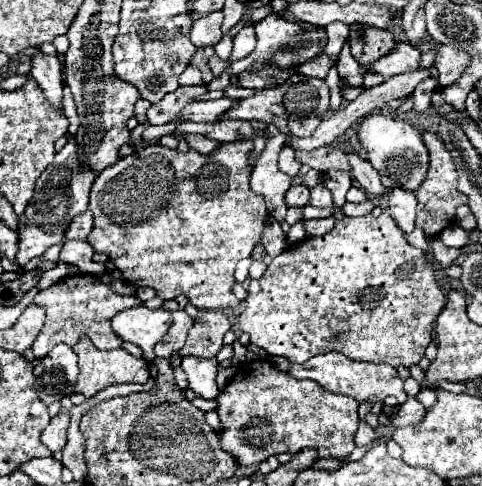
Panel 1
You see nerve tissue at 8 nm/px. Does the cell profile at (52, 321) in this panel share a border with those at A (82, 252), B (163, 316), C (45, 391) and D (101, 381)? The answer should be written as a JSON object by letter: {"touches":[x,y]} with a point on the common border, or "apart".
{"A":{"touches":[90,273]},"B":{"touches":[114,315]},"C":{"touches":[54,347]},"D":{"touches":[95,345]}}

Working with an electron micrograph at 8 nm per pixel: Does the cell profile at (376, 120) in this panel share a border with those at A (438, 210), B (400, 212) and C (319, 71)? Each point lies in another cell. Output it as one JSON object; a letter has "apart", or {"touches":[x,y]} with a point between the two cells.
{"A":{"touches":[428,162]},"B":{"touches":[402,188]},"C":"apart"}

